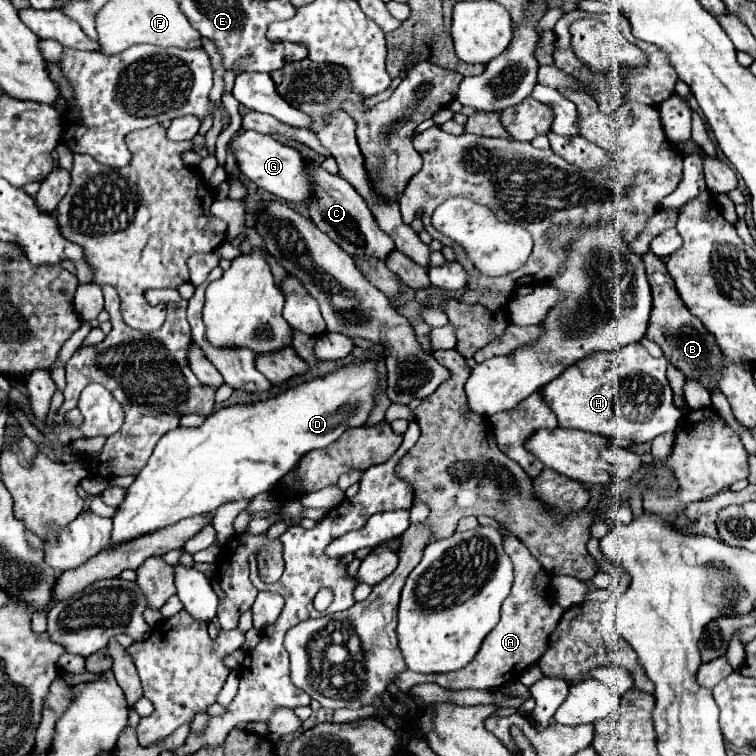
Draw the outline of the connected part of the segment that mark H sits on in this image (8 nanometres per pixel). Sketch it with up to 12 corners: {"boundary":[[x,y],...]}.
{"boundary":[[665,356],[579,360],[541,394],[561,428],[643,444],[679,424]]}

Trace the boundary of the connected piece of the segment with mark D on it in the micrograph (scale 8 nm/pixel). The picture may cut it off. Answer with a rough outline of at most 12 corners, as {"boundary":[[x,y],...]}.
{"boundary":[[365,360],[169,430],[109,548],[271,492],[363,426]]}

